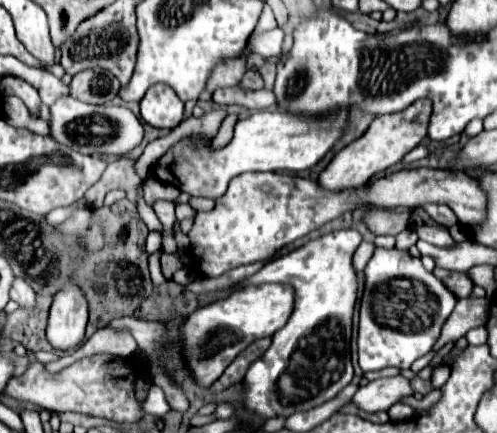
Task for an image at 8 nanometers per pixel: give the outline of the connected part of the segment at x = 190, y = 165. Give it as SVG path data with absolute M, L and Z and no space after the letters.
M336 107L326 115L302 115L302 113L288 113L288 111L258 111L246 119L240 119L234 125L234 137L224 149L210 151L210 145L204 149L194 149L194 145L188 137L178 141L164 157L158 159L158 163L154 165L154 175L160 181L170 183L170 185L178 187L180 191L190 193L192 197L218 199L226 191L228 181L240 173L246 173L246 171L292 171L292 173L296 173L296 171L314 167L342 139L342 135L348 129L350 129L348 107Z

